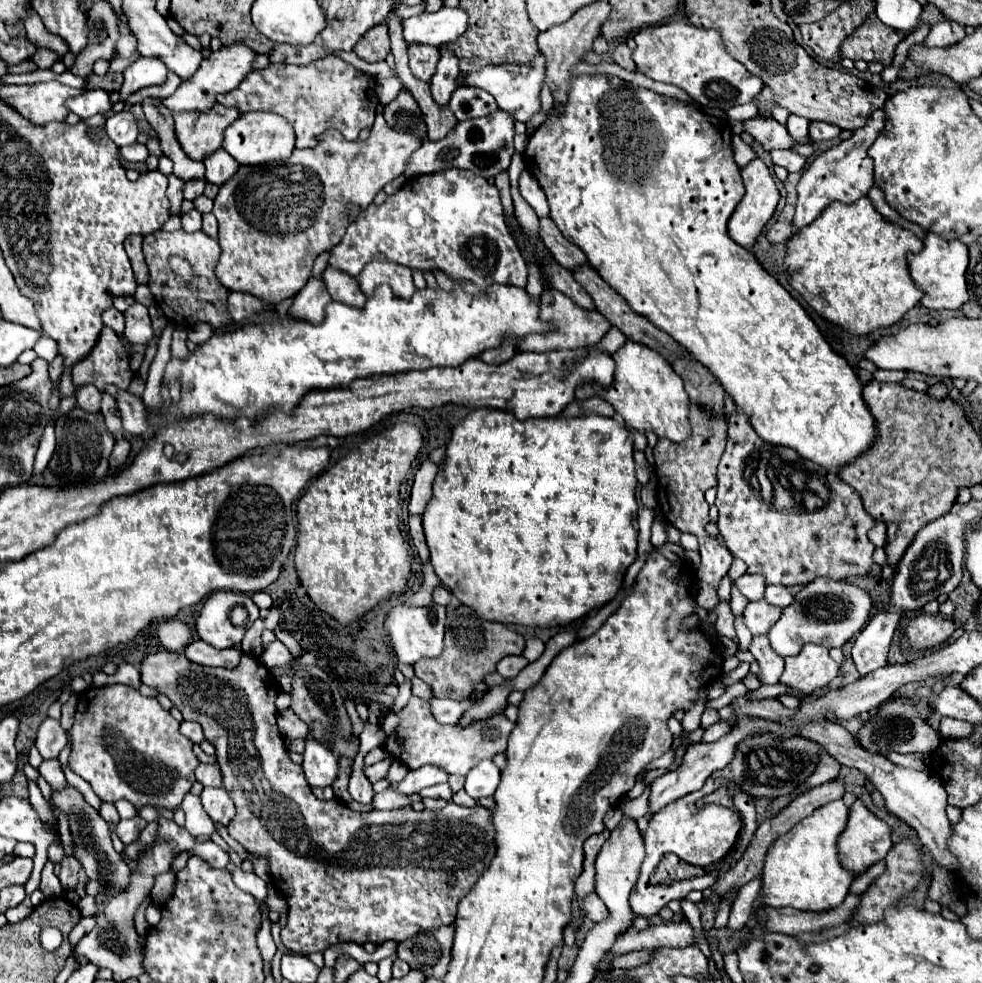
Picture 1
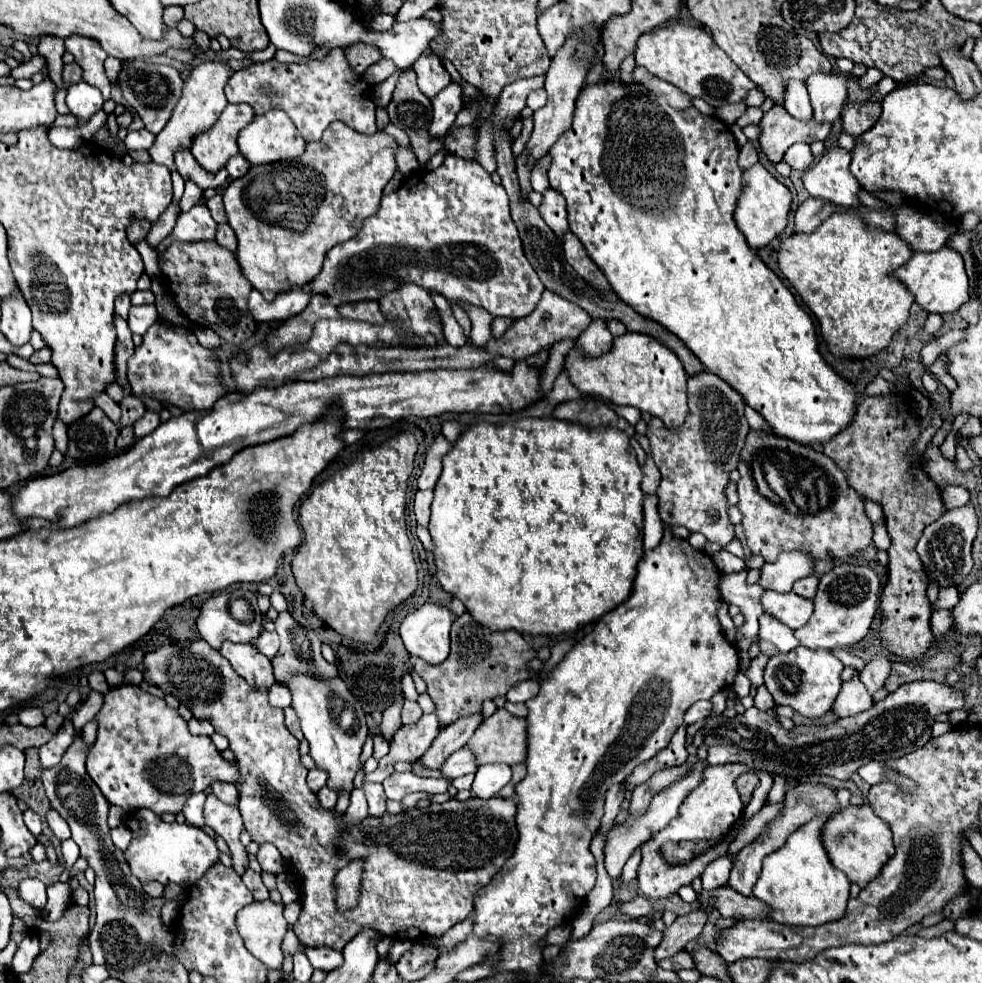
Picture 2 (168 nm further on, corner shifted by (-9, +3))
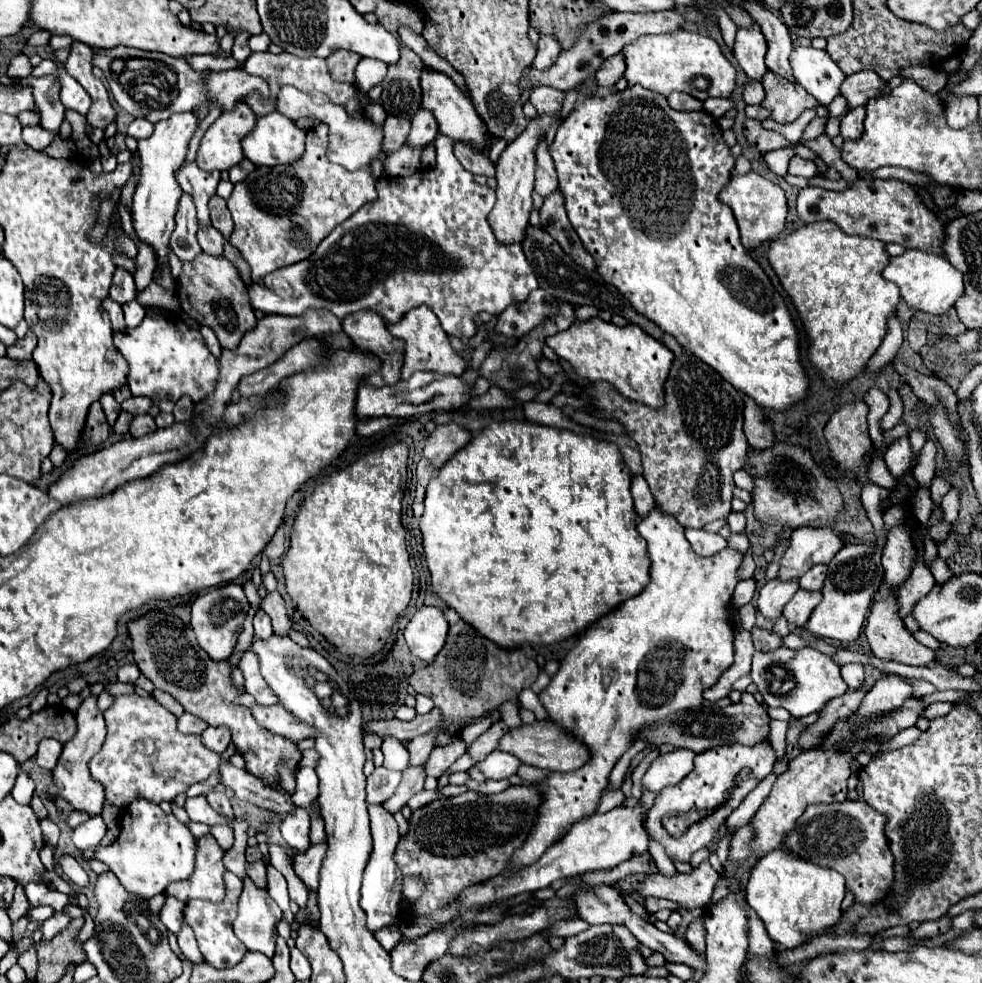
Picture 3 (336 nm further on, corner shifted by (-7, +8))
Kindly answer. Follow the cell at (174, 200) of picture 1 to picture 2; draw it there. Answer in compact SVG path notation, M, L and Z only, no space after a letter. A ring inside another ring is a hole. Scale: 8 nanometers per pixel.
M171 204L161 216L159 220L153 224L153 228L149 230L145 242L151 246L151 248L157 248L175 228L175 220L177 220L177 208Z

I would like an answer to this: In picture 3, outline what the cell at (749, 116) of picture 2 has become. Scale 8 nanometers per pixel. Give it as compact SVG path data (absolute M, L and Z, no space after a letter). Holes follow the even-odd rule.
M747 81L745 91L743 91L743 101L745 101L747 105L761 105L763 99L765 99L763 87L761 87L759 83L755 83L755 81Z

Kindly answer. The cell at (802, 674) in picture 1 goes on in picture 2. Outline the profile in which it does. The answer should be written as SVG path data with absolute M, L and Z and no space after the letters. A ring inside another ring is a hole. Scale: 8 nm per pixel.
M799 646L787 654L771 656L765 666L763 678L777 706L791 706L803 718L821 718L831 710L841 690L843 668L845 666L829 650L809 650Z

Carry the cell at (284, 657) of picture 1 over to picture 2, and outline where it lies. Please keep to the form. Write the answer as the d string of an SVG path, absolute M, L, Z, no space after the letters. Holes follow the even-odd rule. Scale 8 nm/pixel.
M261 632L261 636L257 638L257 650L261 654L265 654L267 658L275 658L275 654L279 652L279 636L275 636L275 632Z

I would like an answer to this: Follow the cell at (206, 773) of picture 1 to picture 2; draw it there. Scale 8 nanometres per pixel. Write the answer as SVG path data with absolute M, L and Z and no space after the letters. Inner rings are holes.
M213 784L213 786L211 786L211 792L213 792L219 800L223 800L225 804L237 806L237 802L239 802L239 792L237 792L237 788L235 788L233 784Z

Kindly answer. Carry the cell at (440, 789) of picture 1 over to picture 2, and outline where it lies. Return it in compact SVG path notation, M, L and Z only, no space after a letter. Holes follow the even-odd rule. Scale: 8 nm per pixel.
M393 772L383 782L385 796L389 800L401 802L405 794L411 792L427 792L427 794L441 794L449 788L449 780L435 780L435 778L421 778L413 772Z

